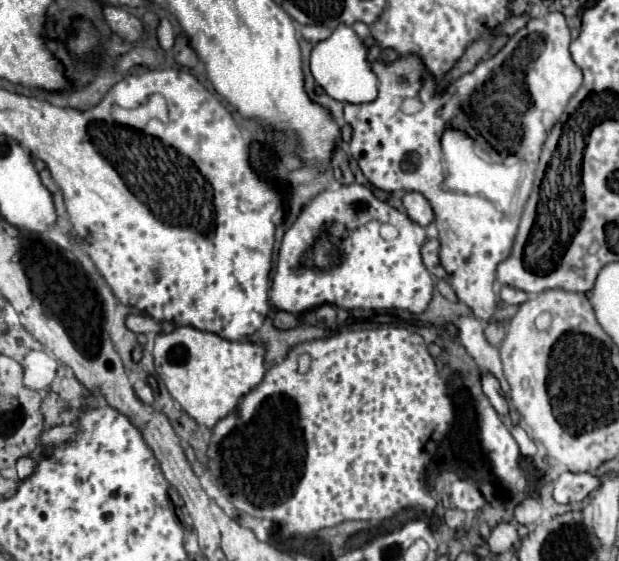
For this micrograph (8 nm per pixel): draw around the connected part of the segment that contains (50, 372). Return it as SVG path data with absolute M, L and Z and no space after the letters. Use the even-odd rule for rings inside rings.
M46 350L28 352L22 360L24 386L38 392L50 390L56 380L56 366L58 366L58 360L50 352Z

